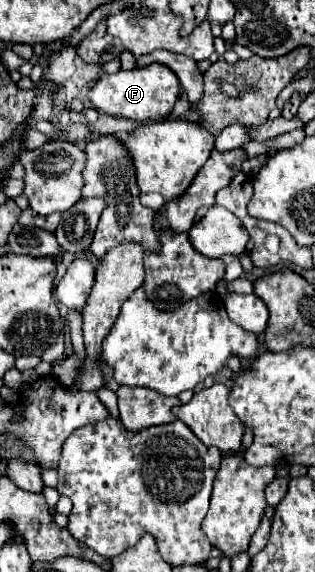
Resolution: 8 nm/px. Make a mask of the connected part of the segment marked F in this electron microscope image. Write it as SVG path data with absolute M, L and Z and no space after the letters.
M151 64L135 70L119 70L117 74L101 74L95 86L89 90L89 100L97 108L97 112L137 122L165 120L171 114L179 96L181 88L179 82L175 80L175 74L161 64Z

